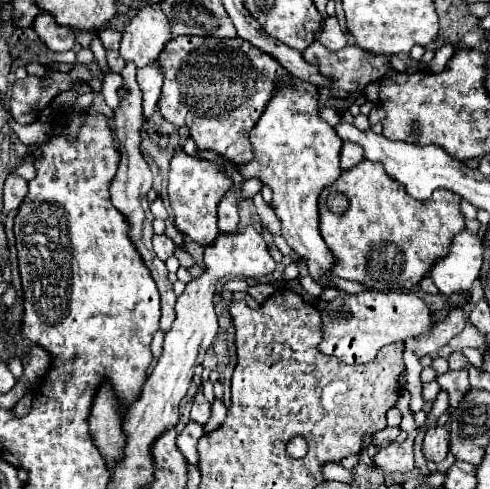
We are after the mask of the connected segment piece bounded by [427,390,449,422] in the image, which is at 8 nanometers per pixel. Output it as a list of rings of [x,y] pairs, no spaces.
[[[441,390],[439,396],[437,396],[437,400],[433,402],[433,410],[431,410],[431,414],[427,416],[427,420],[429,420],[429,422],[435,422],[447,408],[449,408],[449,396],[447,396],[445,390]]]

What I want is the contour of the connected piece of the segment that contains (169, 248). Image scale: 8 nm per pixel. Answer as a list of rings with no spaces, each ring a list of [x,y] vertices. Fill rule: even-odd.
[[[157,234],[157,236],[153,236],[153,250],[155,250],[155,254],[165,262],[169,256],[173,256],[173,252],[175,252],[175,244],[173,244],[173,240],[169,240],[167,236],[161,236],[161,234]]]

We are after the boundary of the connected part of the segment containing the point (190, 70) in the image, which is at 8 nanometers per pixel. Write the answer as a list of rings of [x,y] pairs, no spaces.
[[[177,36],[159,54],[163,72],[163,92],[159,110],[165,120],[175,126],[189,126],[197,148],[219,152],[235,166],[253,160],[249,132],[265,110],[265,104],[275,94],[275,80],[289,80],[289,72],[243,38],[213,38],[213,36]]]

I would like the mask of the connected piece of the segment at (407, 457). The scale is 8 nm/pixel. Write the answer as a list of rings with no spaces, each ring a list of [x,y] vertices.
[[[407,438],[405,442],[401,444],[389,444],[389,446],[383,446],[373,462],[385,470],[385,472],[411,472],[415,468],[415,462],[413,462],[413,438]]]

